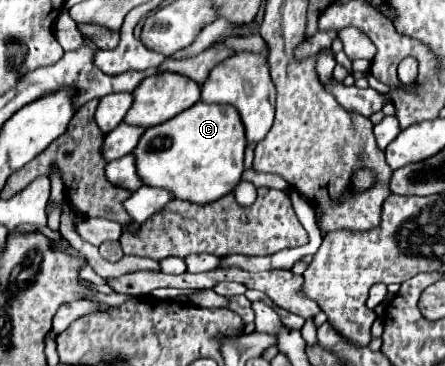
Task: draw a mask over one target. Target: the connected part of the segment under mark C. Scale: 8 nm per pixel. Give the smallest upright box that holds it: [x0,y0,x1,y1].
[132,101,246,203]

